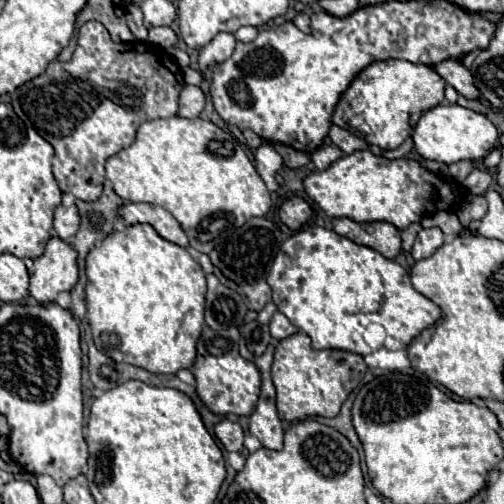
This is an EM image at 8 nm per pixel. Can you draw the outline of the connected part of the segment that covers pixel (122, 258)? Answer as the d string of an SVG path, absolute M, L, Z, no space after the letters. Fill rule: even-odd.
M134 224L124 232L104 238L100 248L90 250L86 256L86 276L88 322L94 344L102 354L152 374L176 374L180 368L192 368L196 360L196 342L204 326L206 276L186 248L164 240L150 224Z

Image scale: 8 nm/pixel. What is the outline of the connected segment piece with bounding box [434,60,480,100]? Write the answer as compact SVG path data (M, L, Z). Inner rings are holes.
M446 60L446 62L442 62L442 64L436 64L434 70L436 70L450 86L454 86L464 98L480 100L480 92L478 92L478 88L474 86L472 74L470 74L458 60Z

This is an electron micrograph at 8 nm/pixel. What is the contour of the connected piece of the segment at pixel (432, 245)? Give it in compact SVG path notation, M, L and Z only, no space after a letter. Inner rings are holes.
M428 228L428 230L420 230L418 238L412 246L412 256L414 260L422 260L422 258L430 258L440 246L444 244L444 236L438 228Z

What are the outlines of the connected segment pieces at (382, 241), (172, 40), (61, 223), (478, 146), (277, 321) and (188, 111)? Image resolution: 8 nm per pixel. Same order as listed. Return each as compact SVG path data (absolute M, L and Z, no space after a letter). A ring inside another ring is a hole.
M336 218L334 232L368 248L374 248L384 258L396 258L400 254L400 230L388 222L360 224L350 218Z
M162 26L162 28L150 28L150 42L164 48L164 50L170 50L176 46L178 42L178 34L170 28L170 26Z
M60 204L54 212L54 234L62 240L70 242L80 228L80 214L76 206L64 206Z
M440 104L424 112L412 134L416 152L426 160L434 160L442 164L454 164L462 160L476 162L494 148L496 138L498 138L498 132L484 114L462 108L458 104Z
M276 312L274 318L272 318L272 322L270 322L270 332L272 332L272 338L284 340L284 338L296 334L298 328L282 312Z
M186 86L180 92L180 112L178 112L178 116L198 118L204 108L206 108L206 96L198 86Z

